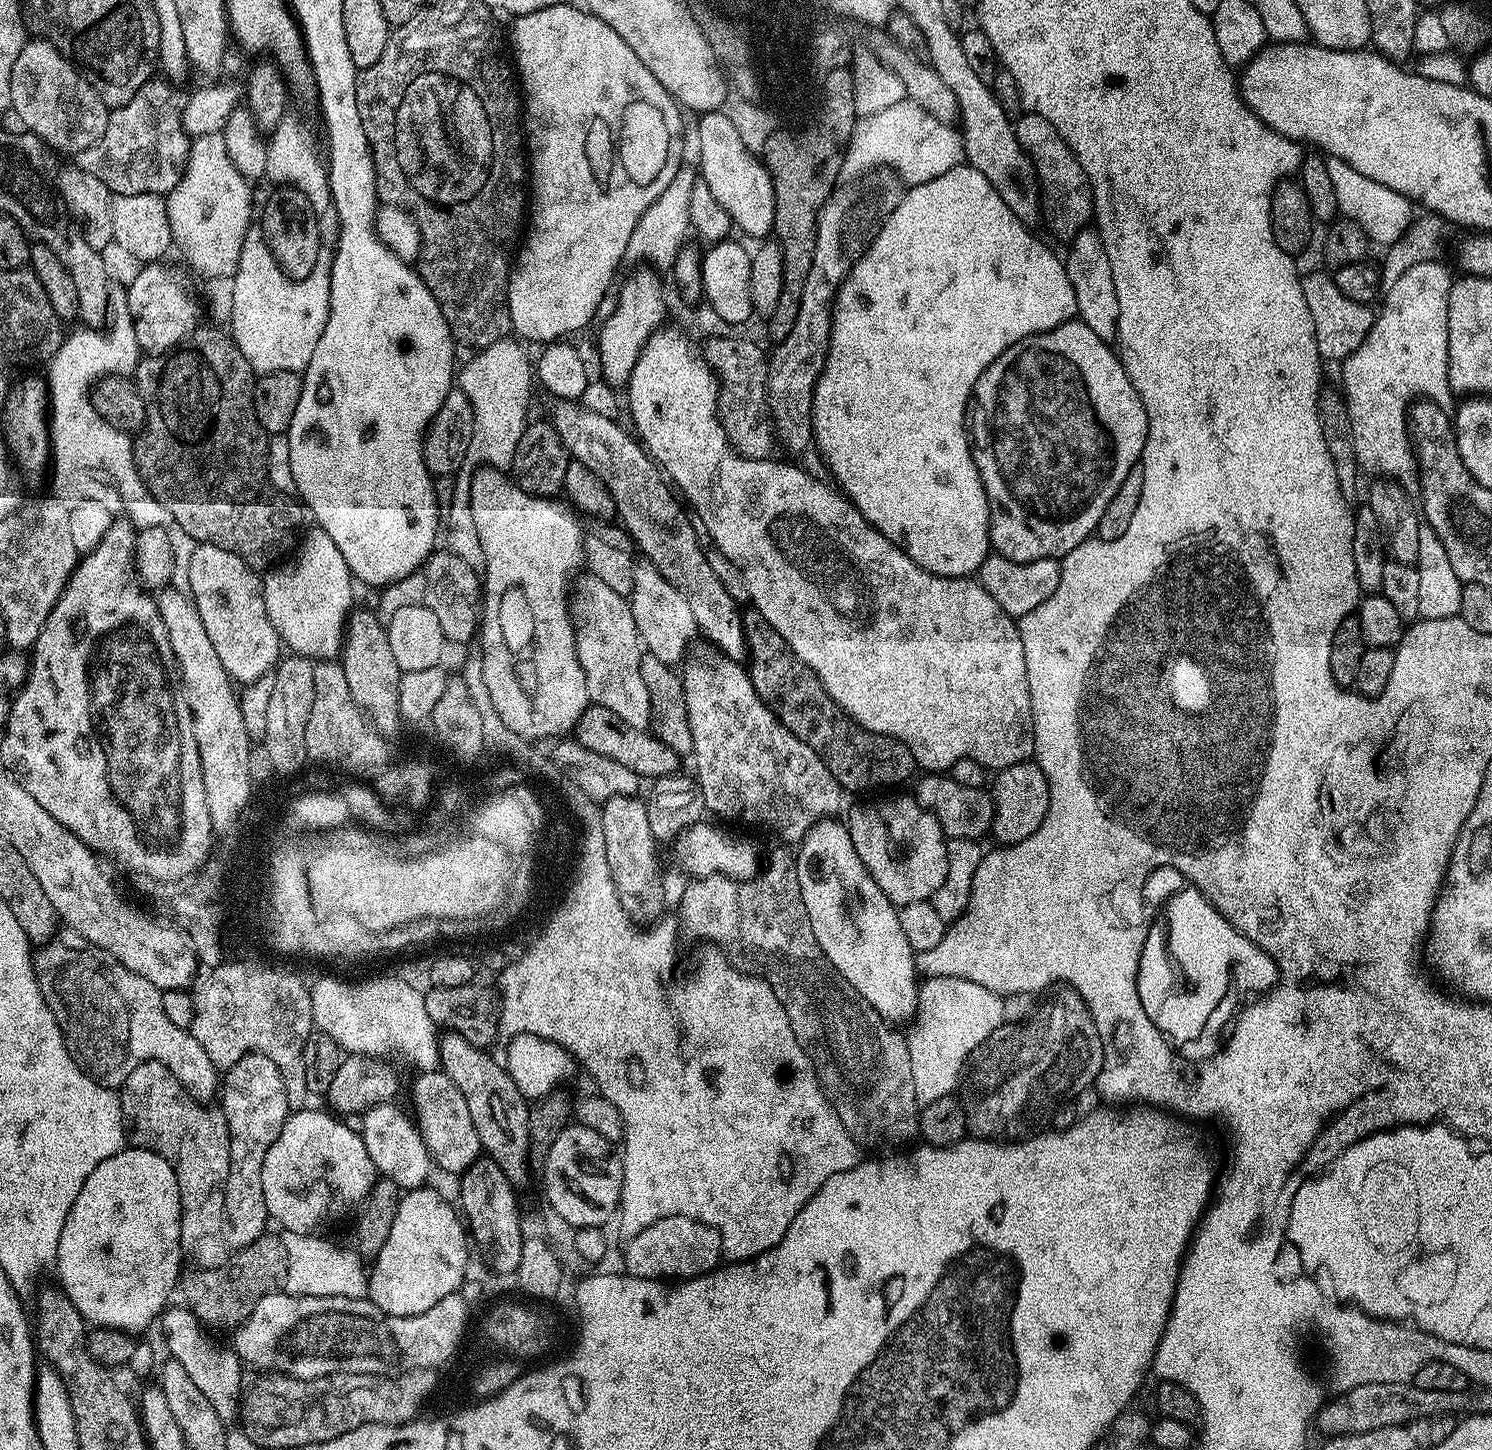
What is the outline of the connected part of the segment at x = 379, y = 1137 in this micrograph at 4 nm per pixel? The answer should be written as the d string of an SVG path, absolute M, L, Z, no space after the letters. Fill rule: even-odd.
M393 1102L368 1109L362 1116L364 1125L359 1125L358 1131L364 1137L366 1154L370 1154L370 1162L374 1162L381 1177L394 1181L401 1190L423 1188L429 1183L428 1175L434 1172L432 1155L413 1117L409 1113L407 1116L398 1105Z

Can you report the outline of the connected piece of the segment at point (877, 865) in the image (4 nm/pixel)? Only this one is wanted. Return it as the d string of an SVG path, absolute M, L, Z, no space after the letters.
M911 795L892 796L889 800L872 800L869 804L856 804L849 810L846 823L850 842L854 842L854 850L858 850L858 858L862 858L866 870L870 870L874 882L878 882L882 894L886 894L892 904L899 906L931 900L938 886L942 886L948 865L948 840L940 829L940 823Z

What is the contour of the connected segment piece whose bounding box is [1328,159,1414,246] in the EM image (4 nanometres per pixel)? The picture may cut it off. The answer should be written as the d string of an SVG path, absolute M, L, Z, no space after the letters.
M1329 159L1328 173L1334 182L1334 194L1340 203L1340 212L1347 219L1358 222L1362 230L1366 230L1373 245L1387 246L1398 242L1398 238L1406 234L1414 219L1414 205L1411 200L1398 194L1398 190L1390 190L1390 186L1382 186L1382 182L1366 178L1366 174L1358 174L1354 166L1346 166L1346 162L1341 160Z

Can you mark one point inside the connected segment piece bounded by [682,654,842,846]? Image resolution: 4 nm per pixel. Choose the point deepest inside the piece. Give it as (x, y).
(751, 768)

